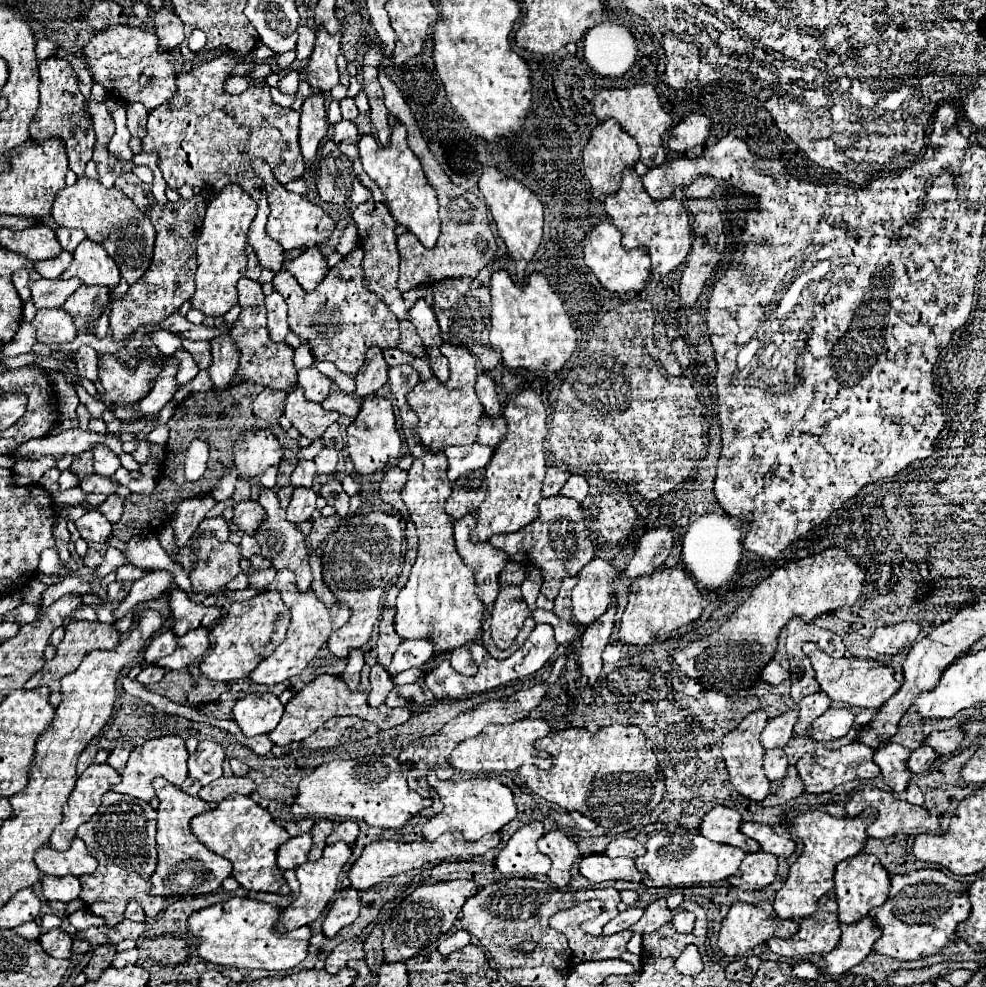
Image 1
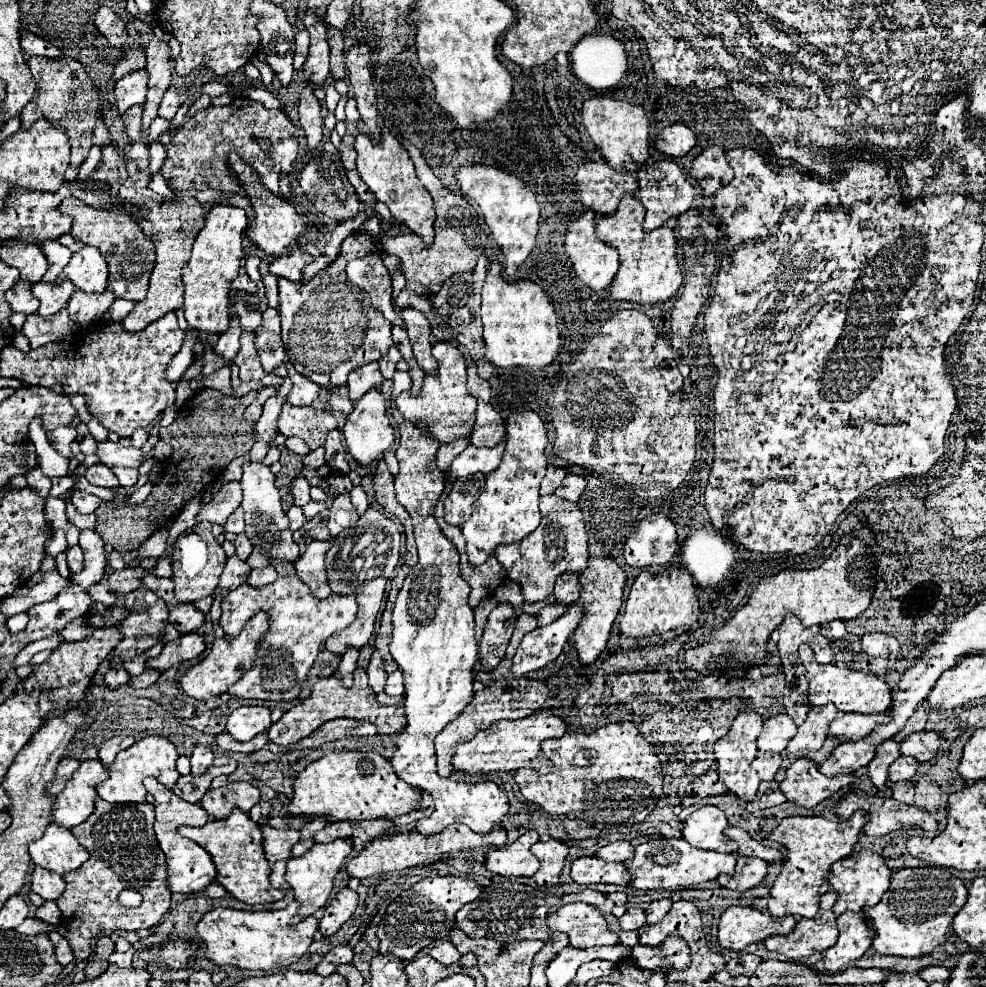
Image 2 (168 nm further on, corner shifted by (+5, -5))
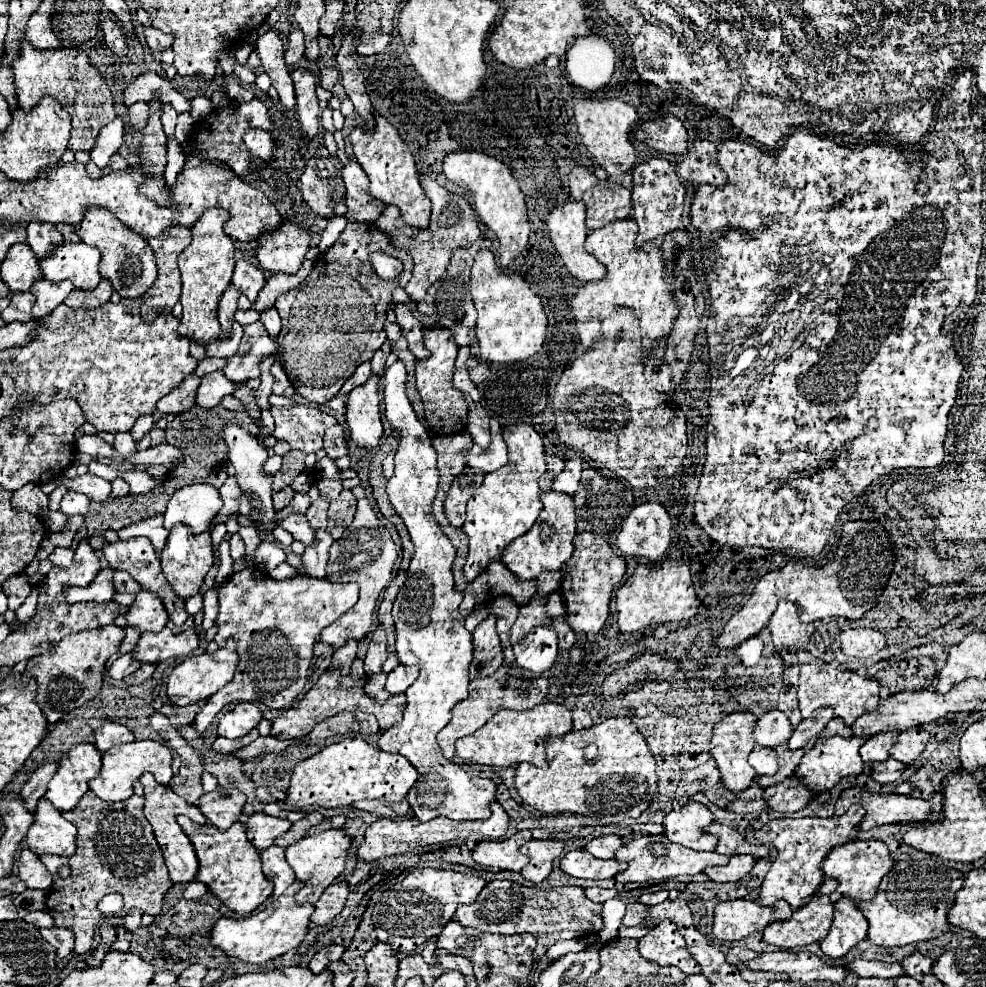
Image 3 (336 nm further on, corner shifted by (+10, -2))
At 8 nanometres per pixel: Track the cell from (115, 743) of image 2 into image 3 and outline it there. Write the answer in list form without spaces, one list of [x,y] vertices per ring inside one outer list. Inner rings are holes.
[[[104,723],[96,735],[94,735],[94,745],[100,753],[106,753],[112,745],[122,745],[122,743],[130,743],[134,739],[134,735],[124,727],[124,725],[118,725],[118,723]]]

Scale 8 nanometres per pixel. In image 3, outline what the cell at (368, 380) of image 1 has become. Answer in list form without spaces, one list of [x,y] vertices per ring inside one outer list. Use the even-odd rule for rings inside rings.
[[[362,363],[356,371],[354,371],[354,375],[342,385],[342,389],[340,389],[340,393],[344,393],[344,395],[348,395],[354,387],[358,387],[358,385],[362,385],[362,383],[366,383],[368,379],[370,379],[370,375],[372,375],[372,369],[370,369],[370,363]]]

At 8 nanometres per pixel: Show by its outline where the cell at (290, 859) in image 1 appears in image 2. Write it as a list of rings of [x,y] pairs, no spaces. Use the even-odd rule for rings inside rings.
[[[261,826],[263,830],[263,850],[271,864],[277,860],[291,858],[291,846],[299,842],[299,830],[275,830],[271,826]]]

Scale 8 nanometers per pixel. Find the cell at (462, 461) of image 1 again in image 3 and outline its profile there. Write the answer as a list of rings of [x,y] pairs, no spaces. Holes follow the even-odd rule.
[[[498,421],[492,423],[492,443],[490,443],[490,447],[482,449],[478,445],[472,445],[464,453],[464,459],[466,459],[468,467],[476,467],[476,469],[480,469],[484,473],[496,471],[496,469],[500,469],[502,465],[508,463],[506,443],[502,439],[502,427],[498,425]]]

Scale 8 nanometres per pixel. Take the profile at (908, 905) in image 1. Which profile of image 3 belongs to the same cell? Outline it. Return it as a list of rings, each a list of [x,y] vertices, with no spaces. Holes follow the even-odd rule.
[[[934,857],[894,863],[890,873],[884,875],[876,897],[858,903],[858,909],[870,923],[868,939],[874,945],[890,949],[940,937],[950,929],[948,911],[962,885],[964,875],[940,861],[934,861]]]

